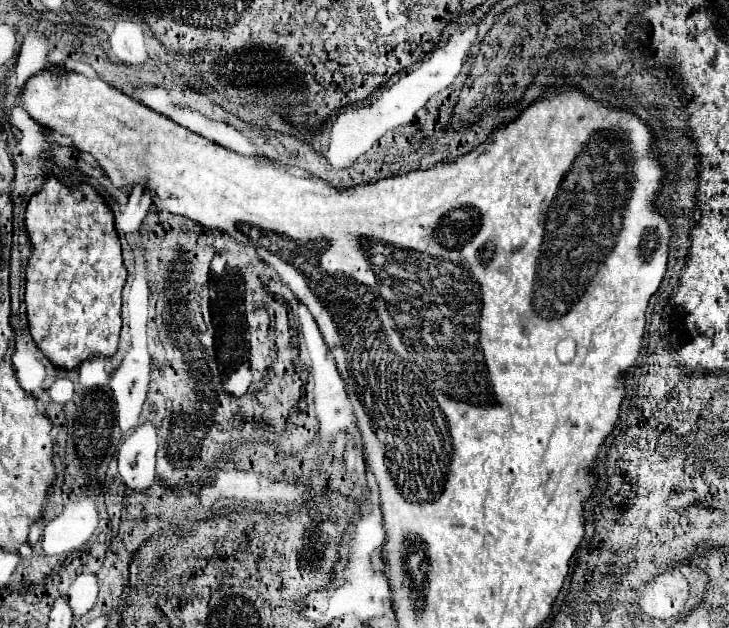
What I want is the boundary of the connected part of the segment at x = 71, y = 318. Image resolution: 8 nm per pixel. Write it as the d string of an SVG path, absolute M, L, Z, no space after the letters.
M49 176L43 190L31 196L25 214L31 256L27 262L25 304L29 332L37 348L59 368L73 370L93 356L113 356L121 332L121 290L127 270L121 258L119 236L113 226L113 214L105 200L87 184L63 184Z

